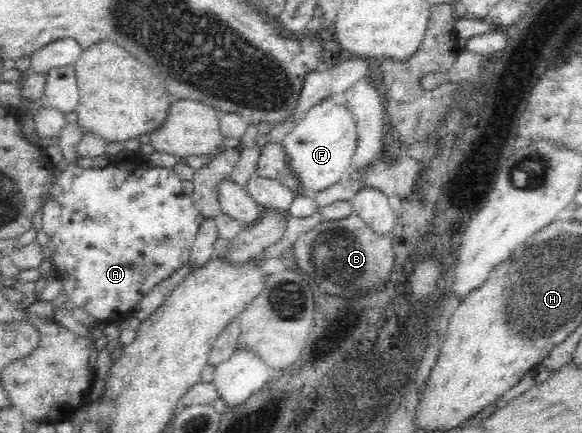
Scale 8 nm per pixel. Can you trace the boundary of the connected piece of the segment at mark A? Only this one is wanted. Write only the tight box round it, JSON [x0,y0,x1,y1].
[50,160,199,322]

